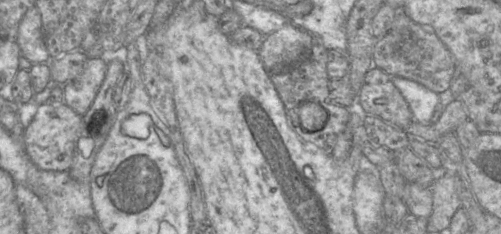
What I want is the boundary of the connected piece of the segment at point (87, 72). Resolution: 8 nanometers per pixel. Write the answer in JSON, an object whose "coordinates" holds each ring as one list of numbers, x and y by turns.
{"coordinates":[[88,58,79,76,64,85,58,85,64,86,65,103,77,114,84,116,94,102,106,77,106,73,107,64,104,60,101,58]]}

